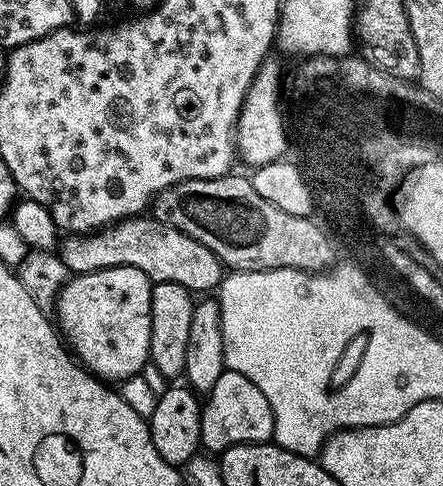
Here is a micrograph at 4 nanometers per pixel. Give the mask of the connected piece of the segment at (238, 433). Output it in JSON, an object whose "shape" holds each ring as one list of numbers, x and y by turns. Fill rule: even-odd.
{"shape":[[225,369,218,383,206,394,200,410,200,444,209,454,219,455,232,445,268,443,273,440,274,419,266,395,246,375]]}

